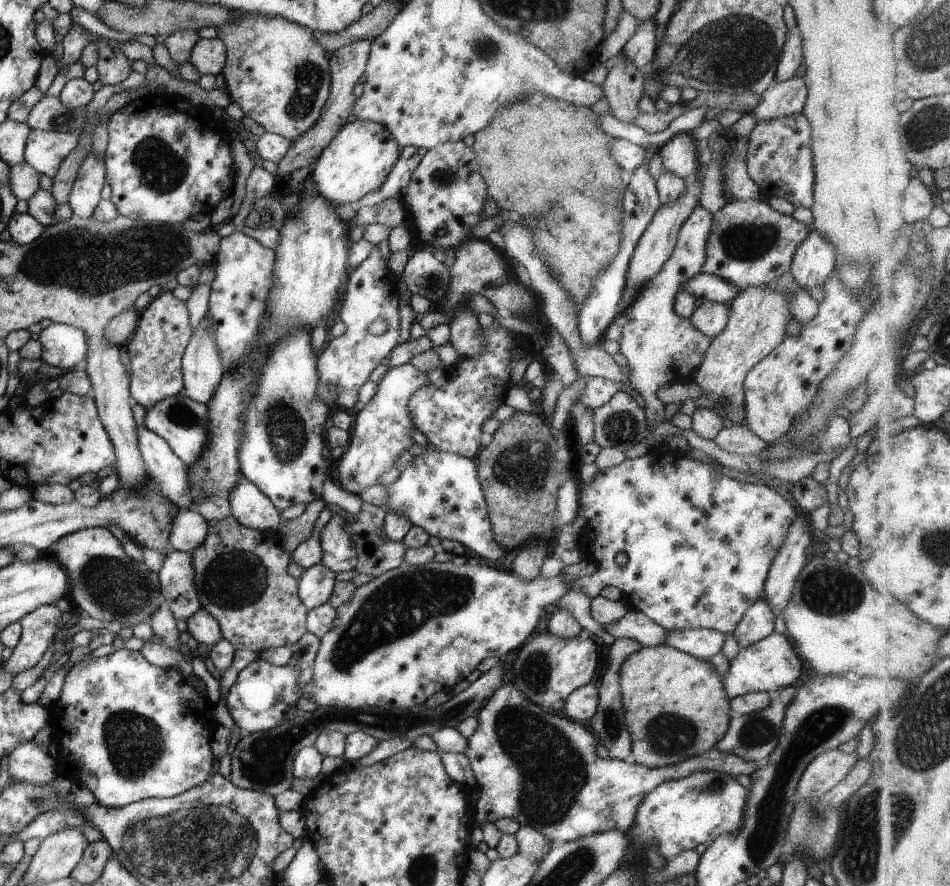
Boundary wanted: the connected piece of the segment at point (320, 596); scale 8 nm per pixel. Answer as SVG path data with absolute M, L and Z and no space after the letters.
M320 562L306 568L298 578L298 597L307 610L323 604L332 593L335 573Z

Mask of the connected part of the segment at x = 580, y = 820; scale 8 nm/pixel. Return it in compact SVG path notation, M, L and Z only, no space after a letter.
M511 682L499 685L475 715L478 723L474 733L466 738L467 748L464 752L475 784L481 789L481 796L473 804L473 822L482 825L484 822L492 823L499 817L514 818L519 825L535 827L553 845L609 829L628 831L645 794L663 781L677 780L699 771L749 776L761 765L761 762L744 761L734 754L720 753L713 748L681 762L655 768L630 760L600 758L595 755L595 744L599 742L587 725L546 712L543 707L525 698L520 690L513 688Z

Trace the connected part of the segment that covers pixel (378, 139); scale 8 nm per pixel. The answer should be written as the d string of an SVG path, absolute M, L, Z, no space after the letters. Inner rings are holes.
M356 119L353 122L345 123L326 144L326 147L312 164L309 179L314 182L314 187L319 191L319 194L333 206L345 202L351 203L354 200L359 200L367 192L377 190L385 182L385 176L387 176L389 168L395 164L395 161L400 156L400 149L395 139L382 124Z

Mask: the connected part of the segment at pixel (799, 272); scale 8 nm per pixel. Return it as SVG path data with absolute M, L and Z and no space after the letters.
M810 227L807 236L796 246L788 271L796 284L808 291L823 286L835 268L834 246Z

